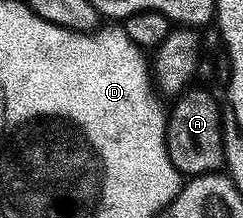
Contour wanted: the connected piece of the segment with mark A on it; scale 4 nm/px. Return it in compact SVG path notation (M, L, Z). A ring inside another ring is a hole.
M190 88L173 99L174 107L169 107L166 120L166 147L172 164L183 176L197 176L199 174L213 174L223 169L226 160L226 146L222 142L222 123L224 110L209 94L206 88Z

